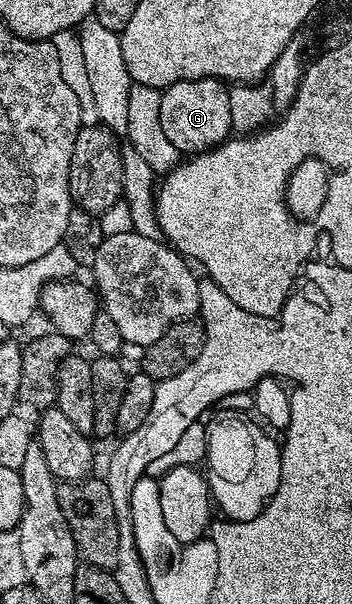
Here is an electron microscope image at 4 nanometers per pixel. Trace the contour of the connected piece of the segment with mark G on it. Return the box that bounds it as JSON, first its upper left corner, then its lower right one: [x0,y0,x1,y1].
[159,76,233,154]

